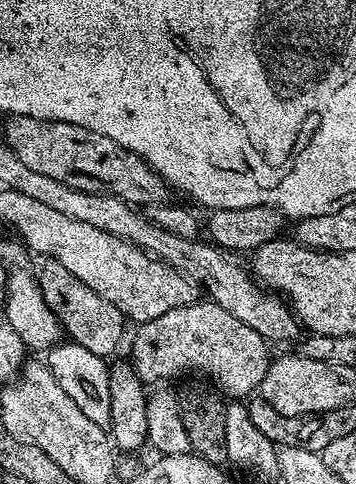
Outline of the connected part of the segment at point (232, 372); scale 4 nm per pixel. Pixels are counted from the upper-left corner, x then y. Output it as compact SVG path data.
M197 300L188 306L162 312L162 316L139 323L135 329L130 361L145 384L164 384L167 378L178 377L180 370L197 370L217 386L213 387L221 395L244 400L259 387L268 371L270 346L266 339L254 332L250 324L242 324L238 316L230 316L226 308L211 300Z

